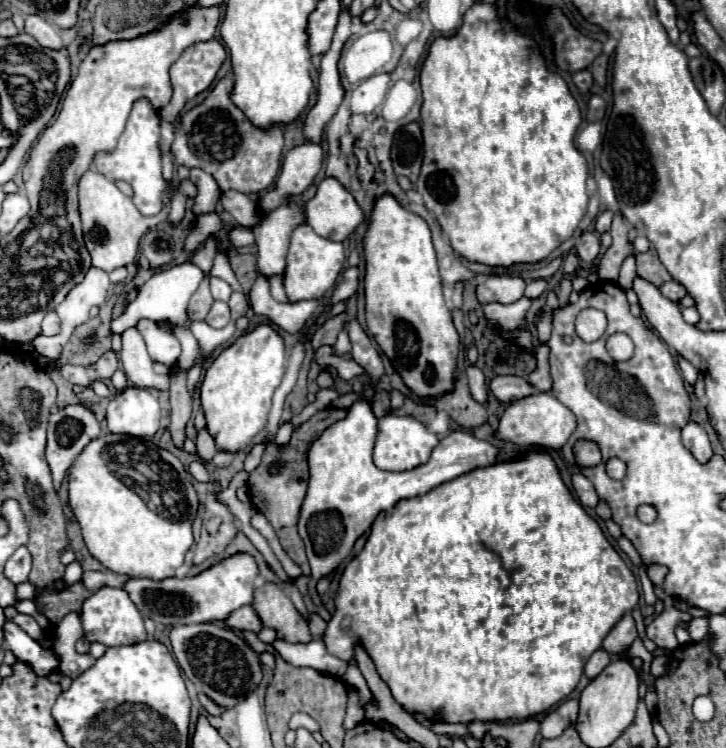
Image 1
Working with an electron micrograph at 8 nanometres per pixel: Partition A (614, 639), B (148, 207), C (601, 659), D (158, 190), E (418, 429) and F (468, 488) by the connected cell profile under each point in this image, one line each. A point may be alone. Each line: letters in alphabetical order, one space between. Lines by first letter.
A
B D
C
E
F

